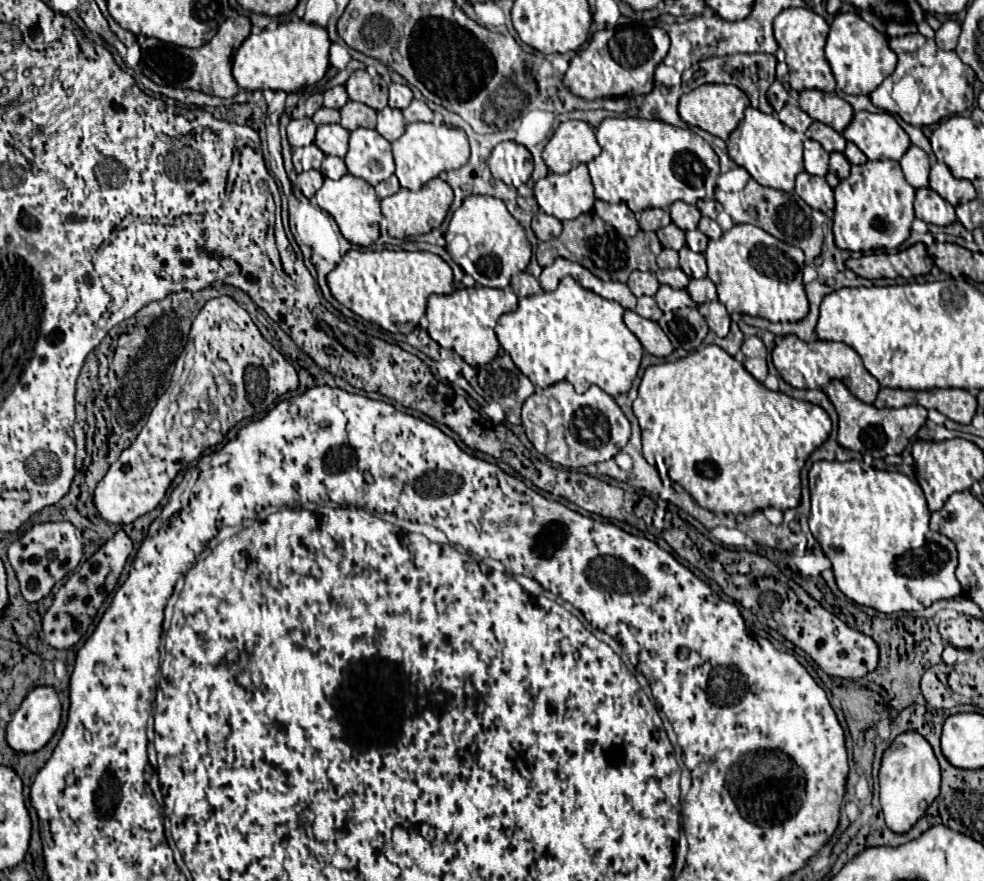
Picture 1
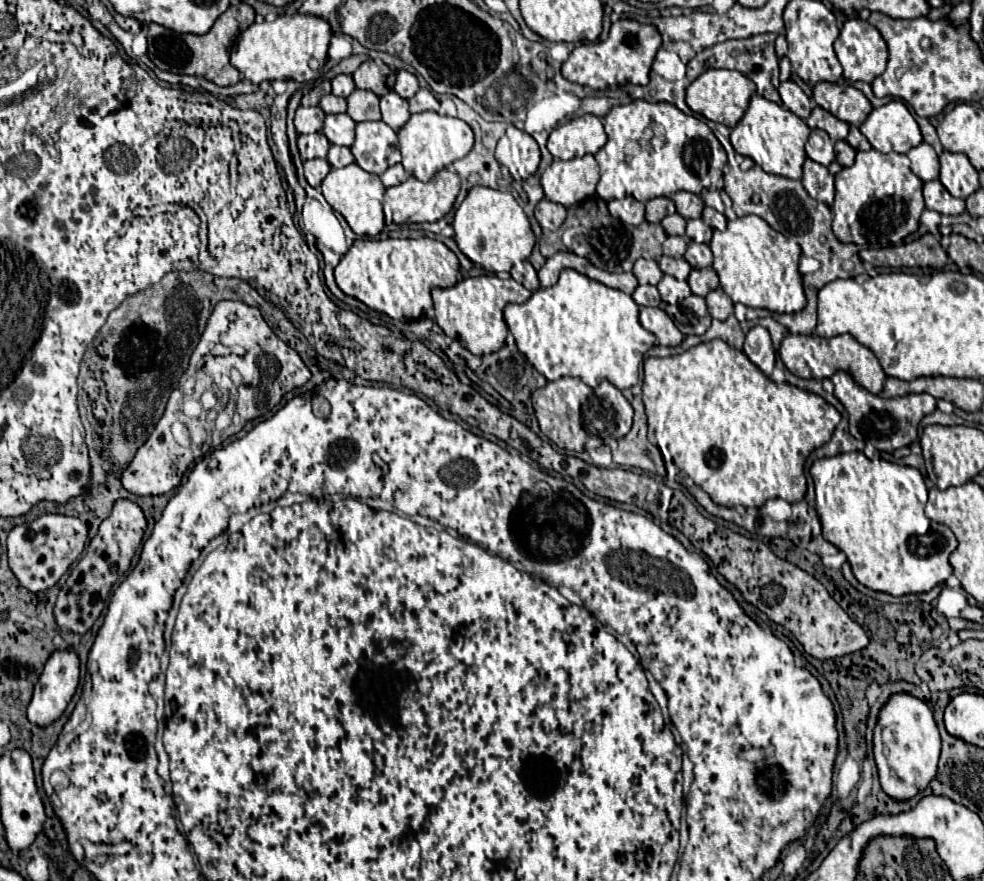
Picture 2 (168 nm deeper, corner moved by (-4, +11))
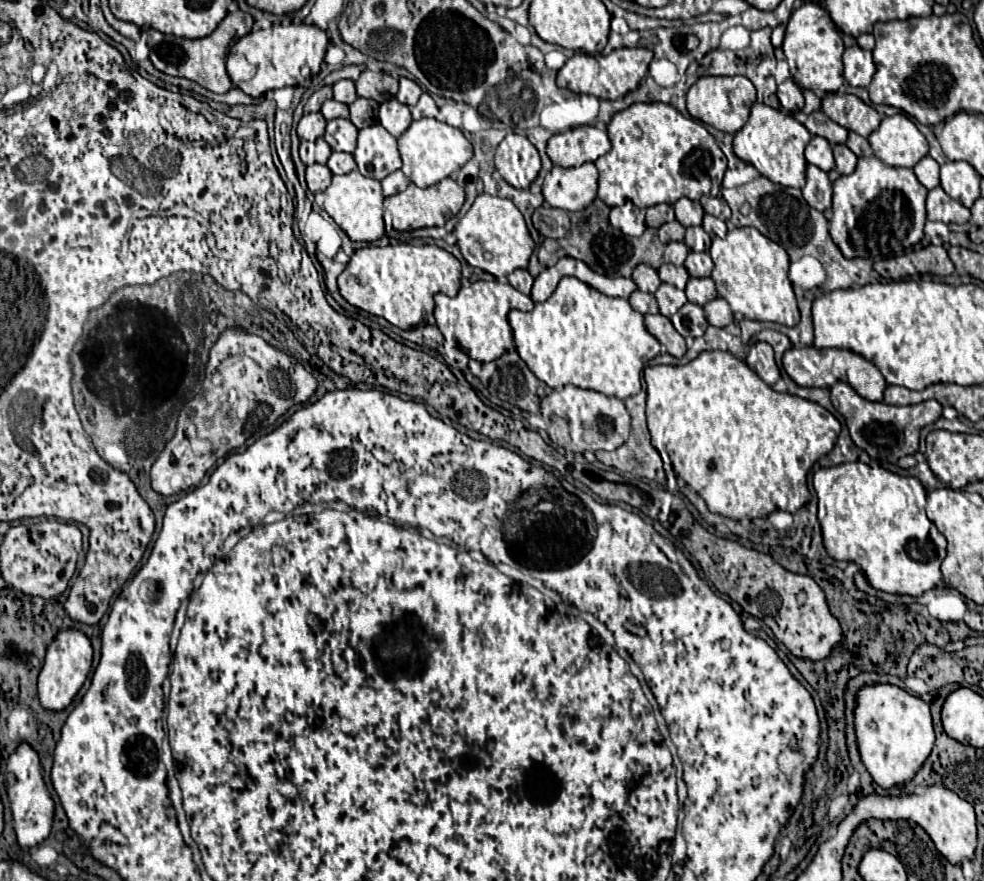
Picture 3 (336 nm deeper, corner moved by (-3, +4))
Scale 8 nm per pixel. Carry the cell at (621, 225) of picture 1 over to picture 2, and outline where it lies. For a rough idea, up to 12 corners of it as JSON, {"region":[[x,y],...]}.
{"region":[[632,196],[607,202],[623,223],[638,226],[645,205]]}

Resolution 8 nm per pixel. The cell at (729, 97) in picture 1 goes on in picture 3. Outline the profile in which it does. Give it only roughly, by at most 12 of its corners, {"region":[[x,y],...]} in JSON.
{"region":[[701,77],[687,111],[737,133],[755,103],[747,77]]}

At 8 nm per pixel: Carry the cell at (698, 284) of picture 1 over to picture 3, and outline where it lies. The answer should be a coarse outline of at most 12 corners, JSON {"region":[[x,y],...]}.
{"region":[[691,277],[685,293],[691,303],[705,305],[717,297],[711,277]]}

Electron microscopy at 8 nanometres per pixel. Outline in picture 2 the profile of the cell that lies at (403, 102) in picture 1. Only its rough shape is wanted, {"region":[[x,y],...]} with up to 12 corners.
{"region":[[408,70],[398,72],[394,90],[402,98],[418,92],[418,80]]}

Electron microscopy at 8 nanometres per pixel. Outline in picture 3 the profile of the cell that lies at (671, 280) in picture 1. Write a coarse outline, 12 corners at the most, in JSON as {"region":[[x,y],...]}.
{"region":[[663,263],[657,269],[663,283],[685,289],[689,273],[685,267]]}

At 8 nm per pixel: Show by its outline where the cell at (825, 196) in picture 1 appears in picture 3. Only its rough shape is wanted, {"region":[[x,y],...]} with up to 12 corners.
{"region":[[807,165],[803,199],[817,211],[831,209],[831,181]]}

